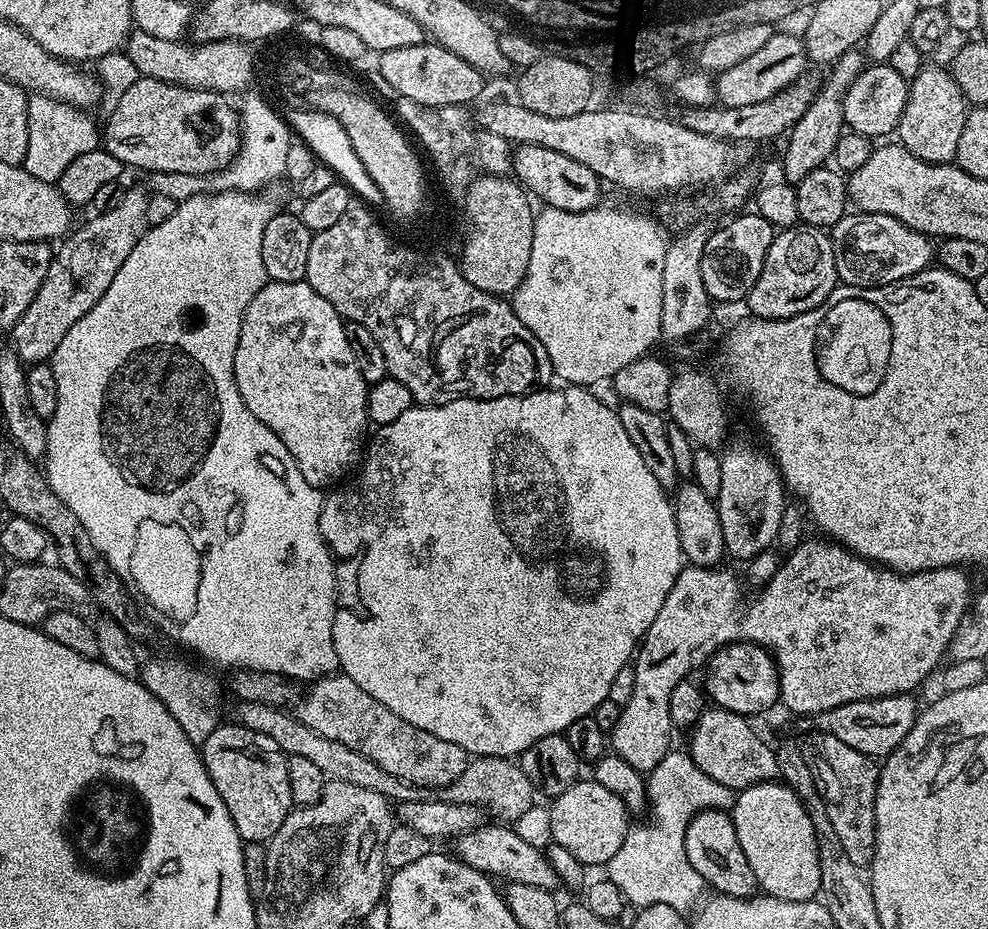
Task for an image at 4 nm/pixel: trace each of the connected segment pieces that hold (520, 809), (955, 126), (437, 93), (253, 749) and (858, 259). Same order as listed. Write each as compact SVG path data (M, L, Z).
M478 756L469 759L466 770L462 770L462 774L443 789L442 796L455 804L475 804L487 815L489 812L492 815L489 817L496 822L515 822L534 804L534 789L530 778L526 778L515 759L503 756Z
M947 67L920 69L908 85L906 110L902 110L898 129L899 143L910 150L922 162L950 164L955 161L958 138L962 138L962 126L966 115L966 101L960 87Z
M425 42L418 46L402 46L402 50L386 50L379 53L379 79L390 82L393 93L405 96L422 106L471 105L471 100L479 101L484 92L486 77L470 62L462 62L458 54L450 54L435 42Z
M221 722L206 738L202 745L202 755L206 774L210 774L210 782L214 782L214 790L218 790L218 798L226 802L226 810L230 810L230 822L234 822L234 830L238 830L240 839L250 844L264 844L278 834L278 826L286 822L292 813L293 802L290 794L290 774L288 773L288 757L266 734L258 734L258 730L250 730L239 722Z
M853 211L851 214L844 215L830 229L830 235L834 246L836 279L841 285L849 288L881 288L884 284L905 280L924 271L934 260L934 244L930 237L902 222L898 222L898 218L890 218L890 214Z

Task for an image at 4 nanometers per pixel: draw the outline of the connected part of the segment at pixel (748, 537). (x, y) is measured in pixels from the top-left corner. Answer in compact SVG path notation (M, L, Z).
M732 444L720 456L722 484L715 501L722 522L724 551L743 562L750 562L775 545L786 505L784 480L776 469L776 462L760 448L752 444Z

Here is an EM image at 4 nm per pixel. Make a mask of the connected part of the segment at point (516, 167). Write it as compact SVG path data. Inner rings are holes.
M519 145L511 153L510 172L537 201L541 200L541 205L581 212L597 207L601 203L600 177L594 174L594 170L582 166L582 162L574 162L574 158L566 158L566 154L558 154L558 150L546 150L546 146Z

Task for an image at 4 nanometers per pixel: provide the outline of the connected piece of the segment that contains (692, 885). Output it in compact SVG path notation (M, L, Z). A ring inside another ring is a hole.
M684 750L668 752L666 758L662 758L662 762L658 762L658 766L654 766L654 770L647 773L646 783L649 789L660 788L660 800L653 799L650 804L652 821L649 824L640 824L637 828L636 825L629 827L626 842L622 842L618 854L614 854L614 858L610 858L610 862L606 865L606 876L607 879L614 882L614 886L618 886L618 890L622 890L624 899L629 905L642 909L646 906L661 904L662 906L674 906L674 910L687 913L701 903L706 892L706 885L702 874L698 874L698 870L690 866L690 858L686 858L686 846L684 845L686 830L699 812L705 812L711 808L731 809L736 802L737 793L721 782L716 782L710 778L710 775L703 773L691 759L689 753Z

